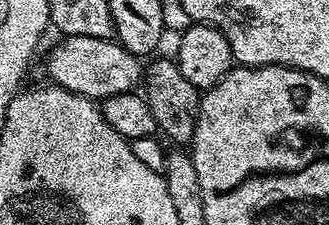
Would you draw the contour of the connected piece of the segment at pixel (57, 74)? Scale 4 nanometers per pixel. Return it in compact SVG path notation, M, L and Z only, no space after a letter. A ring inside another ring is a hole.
M64 37L48 57L49 82L83 97L103 99L133 92L142 81L142 61L115 39Z

